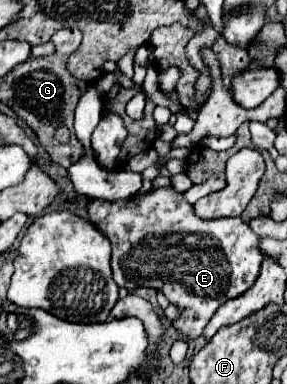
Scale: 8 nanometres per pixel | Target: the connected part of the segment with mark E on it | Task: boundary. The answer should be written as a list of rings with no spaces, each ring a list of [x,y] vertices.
[[[171,186],[157,188],[139,198],[127,200],[93,200],[89,204],[91,222],[109,238],[113,246],[113,280],[117,286],[125,286],[127,290],[135,290],[135,286],[159,288],[165,292],[171,304],[179,306],[181,316],[173,322],[173,326],[185,338],[201,336],[205,324],[215,314],[217,306],[225,298],[235,298],[253,286],[259,266],[263,262],[263,254],[259,248],[259,236],[241,220],[241,218],[223,218],[223,220],[201,220],[195,216],[193,206],[183,198],[183,194],[175,192]]]

